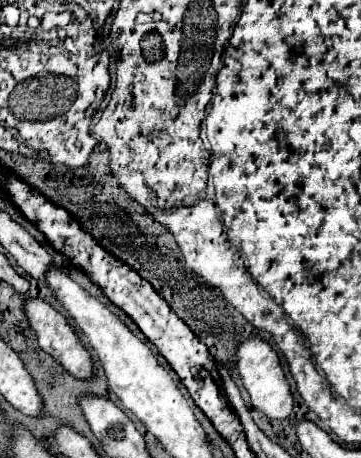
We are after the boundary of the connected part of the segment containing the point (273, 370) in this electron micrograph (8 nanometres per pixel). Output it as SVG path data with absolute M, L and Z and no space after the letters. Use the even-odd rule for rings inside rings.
M251 336L247 338L241 346L239 346L239 352L237 352L239 360L237 360L237 370L241 374L241 380L243 380L243 386L247 388L249 396L251 396L251 404L253 408L261 410L265 416L273 418L273 420L285 420L293 414L293 394L291 394L291 388L289 388L289 382L283 374L283 368L281 368L281 362L279 362L279 356L271 350L271 346L267 342L261 342L259 338Z

